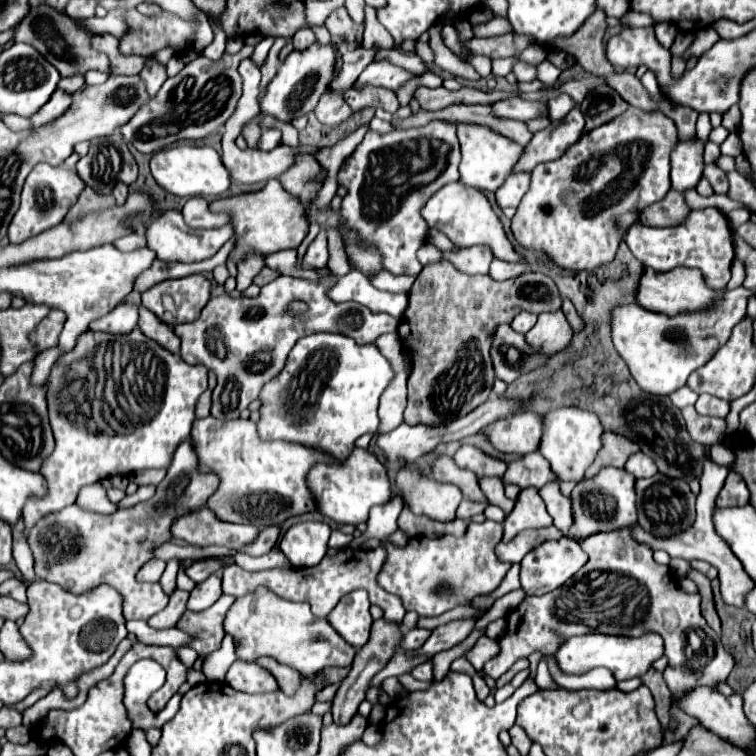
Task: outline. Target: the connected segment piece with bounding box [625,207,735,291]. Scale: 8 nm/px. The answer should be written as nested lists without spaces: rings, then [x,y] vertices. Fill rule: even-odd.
[[[691,209],[691,215],[687,215],[687,219],[675,227],[647,227],[635,223],[635,227],[627,231],[625,243],[643,265],[653,267],[655,271],[669,271],[673,267],[695,267],[703,273],[703,279],[707,279],[707,285],[715,291],[723,291],[729,283],[731,261],[735,257],[733,231],[725,213],[721,213],[719,209]]]

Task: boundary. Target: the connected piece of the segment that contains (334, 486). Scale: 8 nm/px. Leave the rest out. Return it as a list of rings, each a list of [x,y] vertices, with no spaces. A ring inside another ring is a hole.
[[[359,447],[341,463],[317,463],[307,473],[307,487],[311,487],[315,497],[315,511],[341,525],[365,523],[373,505],[383,505],[393,497],[387,469],[375,459],[375,455]]]

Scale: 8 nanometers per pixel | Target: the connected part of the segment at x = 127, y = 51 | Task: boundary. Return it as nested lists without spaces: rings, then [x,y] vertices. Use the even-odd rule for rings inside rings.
[[[161,11],[157,17],[125,13],[127,33],[119,39],[119,51],[123,55],[151,55],[167,45],[175,47],[179,55],[191,47],[195,25],[179,19],[169,11]]]

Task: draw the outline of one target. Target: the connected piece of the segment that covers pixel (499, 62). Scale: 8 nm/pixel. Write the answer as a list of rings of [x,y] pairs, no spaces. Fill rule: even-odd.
[[[513,57],[503,59],[493,59],[492,74],[495,77],[506,77],[511,71],[511,63],[515,63]]]

